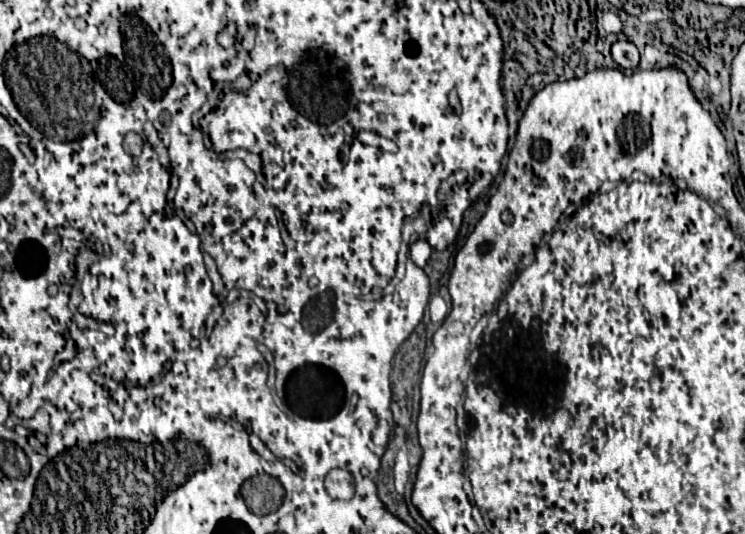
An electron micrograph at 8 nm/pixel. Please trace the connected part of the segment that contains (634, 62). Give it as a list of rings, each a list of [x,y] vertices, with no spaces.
[[[618,40],[612,44],[612,58],[620,68],[626,68],[626,70],[634,70],[640,62],[638,48],[628,40]]]

